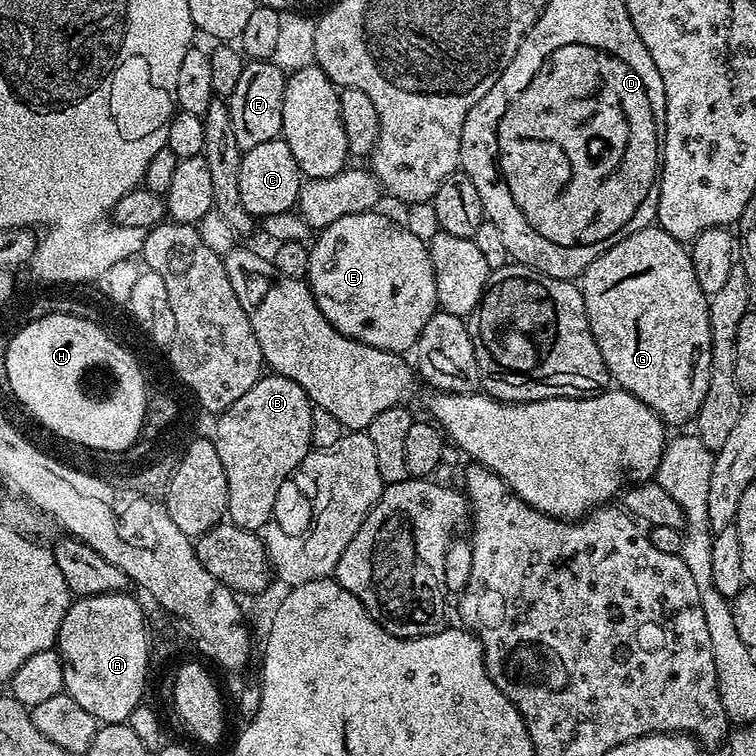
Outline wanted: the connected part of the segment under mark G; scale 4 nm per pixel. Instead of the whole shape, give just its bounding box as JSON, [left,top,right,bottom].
[578,226,710,425]

